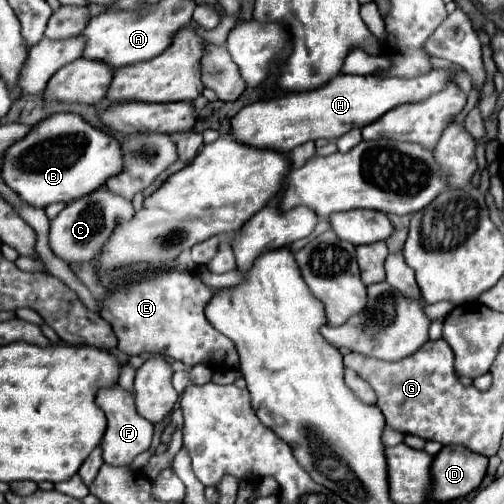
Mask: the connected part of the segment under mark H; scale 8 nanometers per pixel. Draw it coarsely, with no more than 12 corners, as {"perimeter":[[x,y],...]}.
{"perimeter":[[341,74],[319,90],[259,100],[231,138],[287,154],[335,140],[393,106],[443,90],[419,78]]}

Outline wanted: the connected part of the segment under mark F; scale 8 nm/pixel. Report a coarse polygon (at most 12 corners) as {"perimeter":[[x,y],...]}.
{"perimeter":[[119,384],[99,390],[109,466],[129,466],[151,446],[153,424]]}

